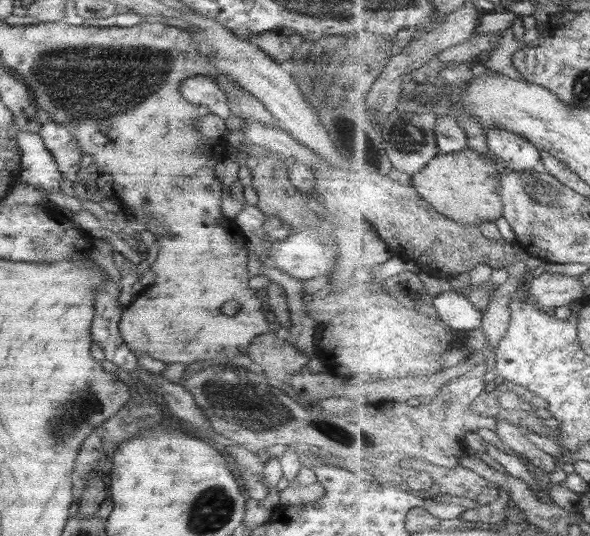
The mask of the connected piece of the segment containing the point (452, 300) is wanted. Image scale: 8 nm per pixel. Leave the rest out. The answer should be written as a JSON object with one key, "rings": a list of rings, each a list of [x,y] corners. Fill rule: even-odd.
{"rings":[[[444,291],[432,299],[441,320],[457,331],[476,330],[483,325],[483,312],[474,308],[472,302],[455,291]]]}

